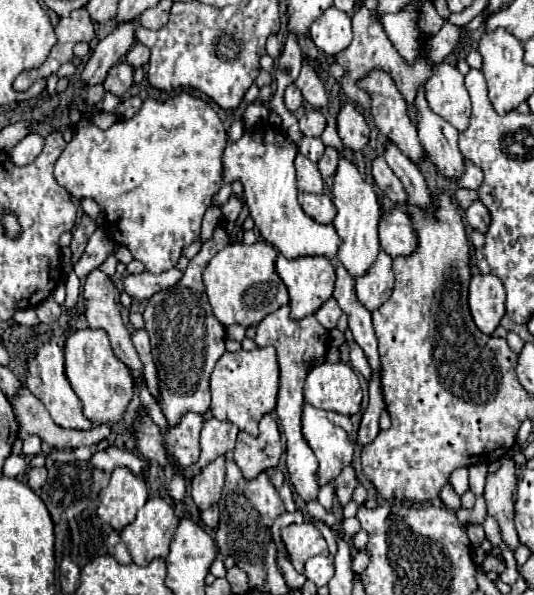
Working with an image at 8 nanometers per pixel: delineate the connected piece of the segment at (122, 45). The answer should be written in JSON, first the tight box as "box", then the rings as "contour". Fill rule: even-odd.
{"box":[80,21,136,87],"contour":[[[132,21],[118,25],[106,39],[102,39],[94,47],[94,53],[90,55],[86,67],[82,69],[80,85],[92,87],[94,83],[104,83],[110,67],[122,61],[128,49],[134,45],[134,29],[136,25],[132,25]]]}

